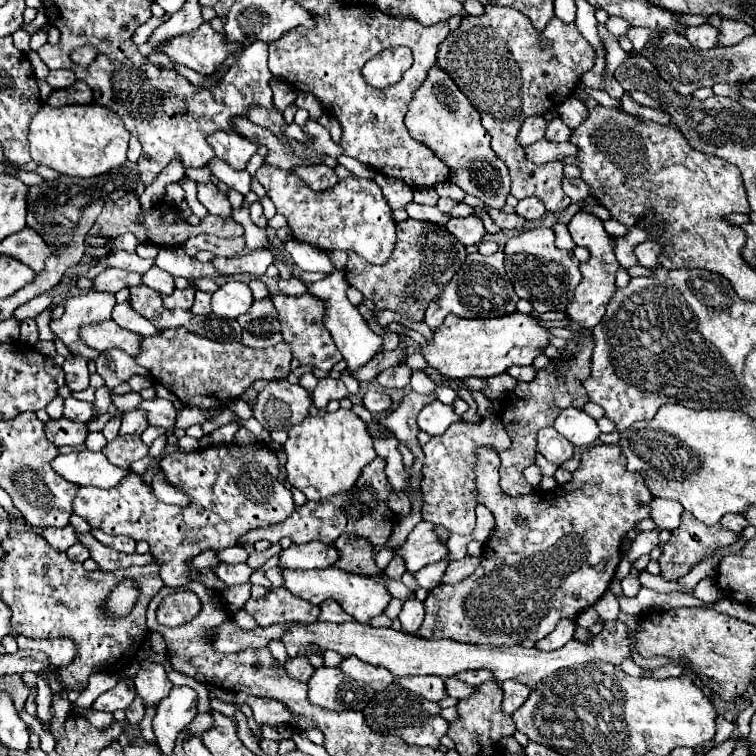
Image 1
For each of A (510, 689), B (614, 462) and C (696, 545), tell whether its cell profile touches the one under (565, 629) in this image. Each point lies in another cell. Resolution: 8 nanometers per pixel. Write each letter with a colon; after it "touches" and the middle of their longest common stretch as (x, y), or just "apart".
A: apart
B: touches (555, 627)
C: apart

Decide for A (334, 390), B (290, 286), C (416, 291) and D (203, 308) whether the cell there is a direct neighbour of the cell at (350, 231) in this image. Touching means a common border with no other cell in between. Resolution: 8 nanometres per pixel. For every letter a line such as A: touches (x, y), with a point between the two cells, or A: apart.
A: apart
B: apart
C: touches (389, 256)
D: apart

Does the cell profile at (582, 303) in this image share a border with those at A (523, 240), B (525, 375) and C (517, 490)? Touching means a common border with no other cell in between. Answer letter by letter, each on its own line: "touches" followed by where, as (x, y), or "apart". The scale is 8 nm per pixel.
A: touches (575, 286)
B: apart
C: touches (577, 323)

